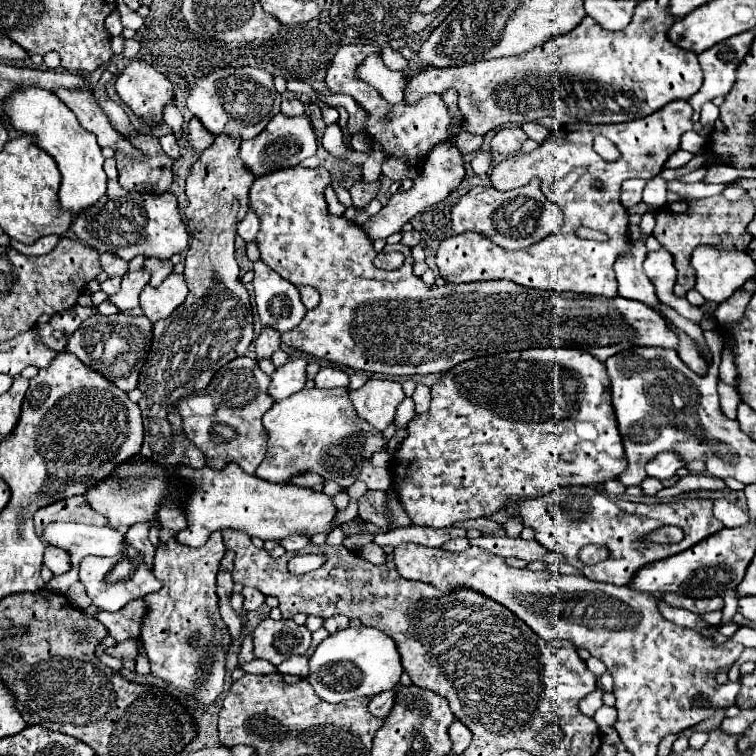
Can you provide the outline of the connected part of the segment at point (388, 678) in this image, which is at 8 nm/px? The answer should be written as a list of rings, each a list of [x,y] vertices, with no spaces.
[[[347,627],[323,639],[309,657],[309,683],[317,697],[327,703],[341,703],[355,697],[373,697],[399,683],[403,673],[393,641],[373,627]]]

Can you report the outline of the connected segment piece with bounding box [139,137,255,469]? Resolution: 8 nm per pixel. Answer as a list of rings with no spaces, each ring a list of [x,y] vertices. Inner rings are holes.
[[[215,137],[213,145],[201,153],[197,163],[189,171],[185,183],[185,191],[189,199],[189,205],[185,207],[185,223],[191,233],[191,245],[189,245],[189,253],[185,255],[185,273],[183,273],[189,285],[189,295],[167,319],[153,323],[151,351],[147,355],[147,365],[141,369],[139,375],[139,389],[143,391],[139,407],[143,411],[143,425],[145,425],[145,441],[141,453],[143,457],[163,463],[169,469],[173,469],[177,463],[185,463],[195,469],[201,469],[205,465],[203,453],[183,435],[181,417],[177,413],[175,401],[183,399],[185,395],[201,393],[209,385],[211,377],[225,363],[229,363],[235,357],[241,357],[247,351],[249,343],[253,341],[251,303],[249,303],[249,293],[239,279],[239,265],[235,261],[235,235],[237,235],[237,225],[243,221],[249,209],[249,189],[255,177],[243,167],[243,163],[237,157],[239,143],[241,139]]]

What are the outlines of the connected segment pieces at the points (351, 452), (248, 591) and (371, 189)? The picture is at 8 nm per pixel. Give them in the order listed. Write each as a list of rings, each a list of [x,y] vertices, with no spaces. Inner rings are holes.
[[[347,387],[303,389],[277,401],[263,415],[263,425],[269,435],[269,445],[267,457],[257,467],[255,475],[265,481],[283,483],[303,471],[315,471],[323,479],[335,481],[339,487],[349,487],[355,479],[363,479],[369,489],[387,491],[391,487],[387,469],[377,469],[369,463],[371,455],[383,449],[383,435],[357,417]]]
[[[245,587],[241,593],[245,597],[245,609],[247,611],[255,611],[265,601],[265,595],[253,587]]]
[[[357,181],[349,191],[351,191],[351,199],[353,199],[353,205],[355,207],[365,207],[377,193],[379,189],[379,181],[375,183],[365,183],[365,181]]]

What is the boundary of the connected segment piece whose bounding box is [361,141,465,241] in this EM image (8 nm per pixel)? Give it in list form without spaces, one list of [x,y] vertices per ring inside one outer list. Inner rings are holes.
[[[441,143],[437,147],[431,149],[431,153],[427,155],[427,161],[425,161],[425,167],[423,167],[423,177],[419,177],[415,181],[415,185],[405,191],[405,193],[395,193],[391,195],[389,203],[373,217],[369,217],[369,221],[365,221],[361,225],[361,229],[367,233],[367,237],[371,241],[377,241],[377,239],[387,239],[391,233],[397,233],[401,231],[401,225],[405,225],[413,215],[417,215],[419,211],[423,211],[427,205],[435,205],[439,203],[441,199],[445,199],[463,179],[465,175],[465,169],[463,169],[463,155],[461,151],[457,149],[457,145],[453,143]]]

